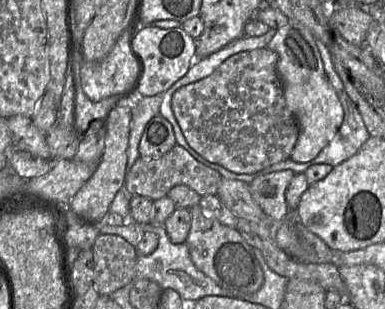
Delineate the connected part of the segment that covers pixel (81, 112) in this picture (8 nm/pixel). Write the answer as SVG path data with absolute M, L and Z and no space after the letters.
M127 31L116 41L109 54L101 61L87 61L79 53L75 63L74 129L82 136L92 121L108 117L122 95L134 95L141 78L142 66L132 48Z

